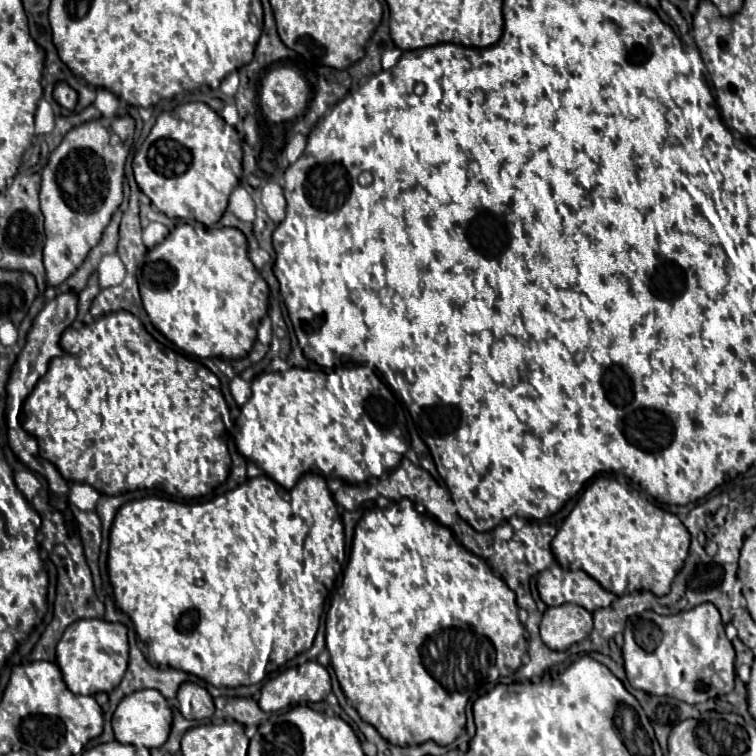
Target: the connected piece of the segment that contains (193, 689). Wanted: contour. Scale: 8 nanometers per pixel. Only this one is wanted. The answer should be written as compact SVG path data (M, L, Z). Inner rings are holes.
M184 682L178 690L178 702L180 702L180 712L186 716L186 720L204 720L214 714L214 702L212 696L208 694L206 688Z

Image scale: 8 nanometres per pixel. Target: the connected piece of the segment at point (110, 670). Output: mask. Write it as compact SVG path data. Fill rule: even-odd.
M78 620L66 628L56 646L56 664L62 672L66 686L84 696L94 696L98 692L112 692L128 666L128 638L122 624L112 624L106 620Z

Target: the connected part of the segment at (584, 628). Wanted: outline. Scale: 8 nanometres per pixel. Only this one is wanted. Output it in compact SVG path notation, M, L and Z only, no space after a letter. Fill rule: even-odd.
M576 604L548 608L540 622L542 642L550 650L566 650L572 644L584 640L592 632L592 626L588 620L582 618L580 612L584 610Z

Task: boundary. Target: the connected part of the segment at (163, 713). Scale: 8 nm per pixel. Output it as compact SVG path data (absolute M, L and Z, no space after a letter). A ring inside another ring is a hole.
M140 690L132 692L130 696L124 696L118 704L114 716L112 716L112 728L118 742L124 744L142 744L148 750L158 748L166 742L172 726L172 712L166 704L166 698L158 690Z

